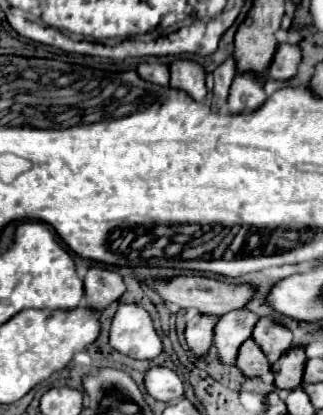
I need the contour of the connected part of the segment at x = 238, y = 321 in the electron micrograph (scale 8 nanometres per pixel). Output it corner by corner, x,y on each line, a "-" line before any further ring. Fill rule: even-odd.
229,311
215,325
213,345
217,349
219,361
223,365
233,365
237,359
237,351
245,339
251,337
251,331
257,323
257,317
249,311

